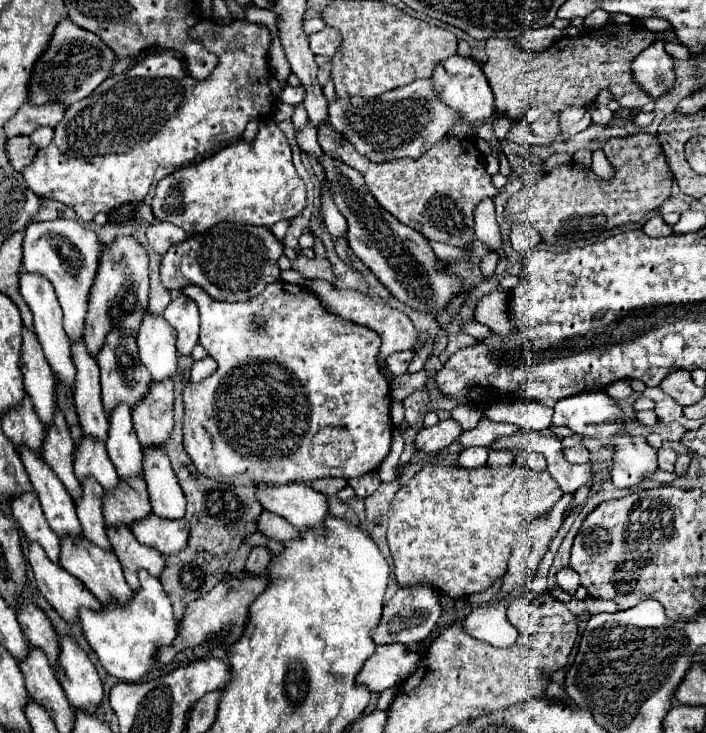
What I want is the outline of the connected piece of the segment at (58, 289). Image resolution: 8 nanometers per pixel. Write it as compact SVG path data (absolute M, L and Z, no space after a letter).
M53 219L53 221L39 221L39 223L31 221L25 227L23 269L29 273L41 273L53 283L57 299L63 309L63 327L71 341L79 341L83 337L87 295L97 273L101 249L103 243L97 239L97 235L73 219Z

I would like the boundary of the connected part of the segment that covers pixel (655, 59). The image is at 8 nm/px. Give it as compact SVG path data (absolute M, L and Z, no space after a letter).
M655 41L651 47L641 51L631 63L631 79L647 91L653 99L661 99L675 85L673 57L667 55L663 41Z

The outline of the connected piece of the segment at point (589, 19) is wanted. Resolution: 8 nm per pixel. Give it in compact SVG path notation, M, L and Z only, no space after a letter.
M596 9L584 19L584 24L590 29L598 29L609 21L609 13L603 9Z

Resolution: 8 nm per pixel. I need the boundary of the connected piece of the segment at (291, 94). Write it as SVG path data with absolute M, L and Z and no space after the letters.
M301 85L299 87L285 87L281 93L281 101L289 103L289 105L297 105L303 101L303 95L305 95L305 91Z

